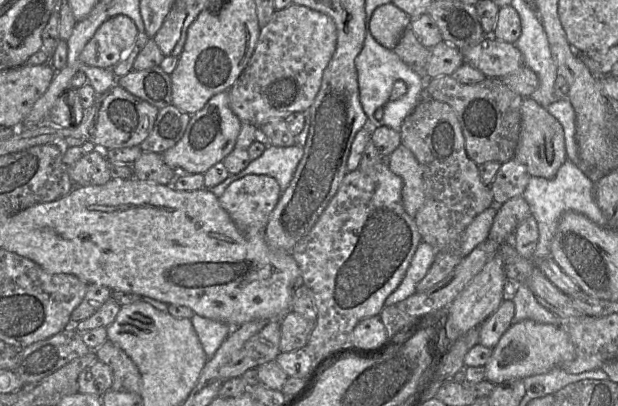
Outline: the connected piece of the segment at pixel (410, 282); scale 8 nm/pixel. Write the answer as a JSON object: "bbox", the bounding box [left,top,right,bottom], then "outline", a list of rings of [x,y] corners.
{"bbox":[385,242,436,306],"outline":[[[421,242],[413,255],[410,265],[399,286],[386,298],[385,306],[397,304],[416,292],[416,286],[432,265],[436,250],[428,243]]]}

